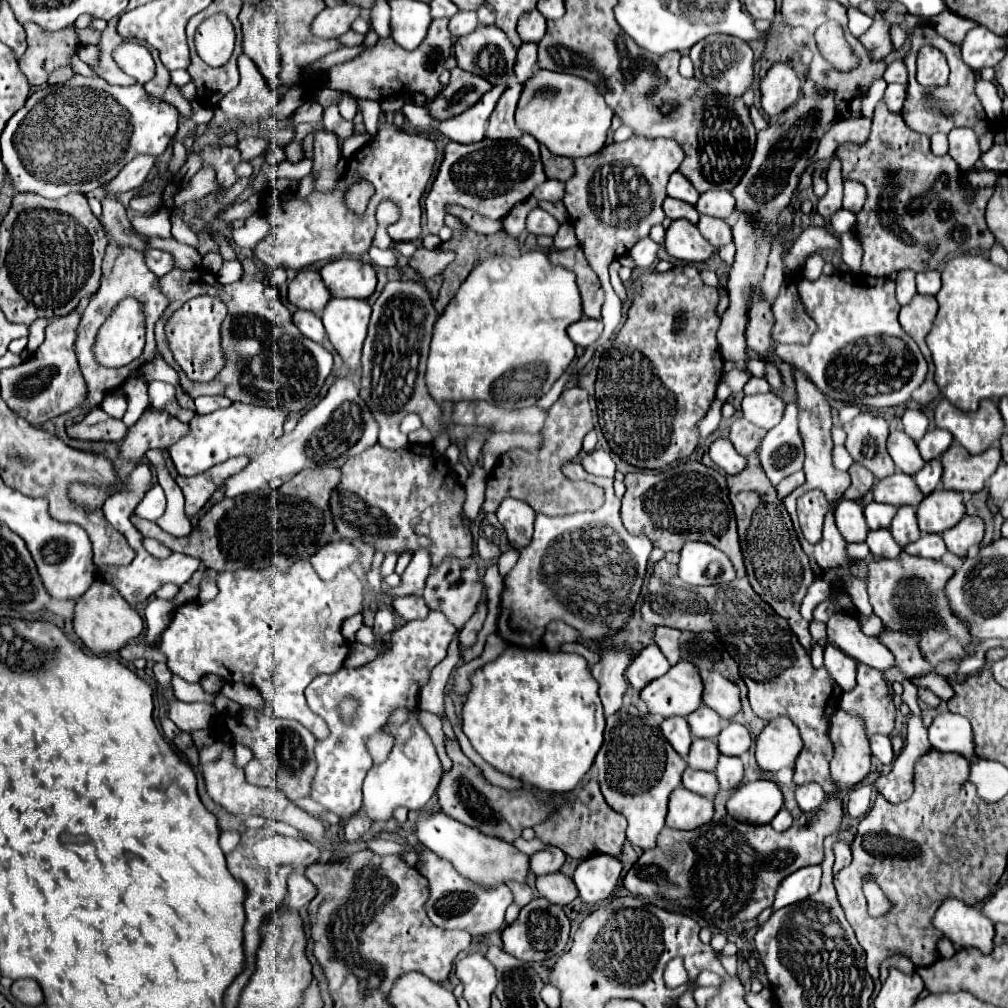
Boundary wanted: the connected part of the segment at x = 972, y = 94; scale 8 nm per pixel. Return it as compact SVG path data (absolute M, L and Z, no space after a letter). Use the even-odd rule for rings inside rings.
M916 25L914 31L912 31L912 35L910 35L910 43L912 43L912 47L922 47L922 45L938 47L944 53L944 57L948 59L950 79L948 79L948 85L942 87L942 89L922 89L918 85L918 81L916 81L916 75L912 73L912 47L910 47L910 51L904 57L904 63L908 67L908 95L906 95L906 101L904 101L904 107L902 107L902 117L904 117L906 125L912 131L926 133L926 135L934 135L938 131L948 133L954 127L970 127L978 135L984 135L984 131L988 129L990 123L988 123L986 113L982 109L982 103L980 103L980 99L976 97L976 91L974 91L974 87L976 87L976 75L962 61L960 47L954 45L954 43L950 43L950 41L946 41L930 25Z

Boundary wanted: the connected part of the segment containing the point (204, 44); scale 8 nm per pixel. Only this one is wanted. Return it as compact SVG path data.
M216 13L216 17L206 19L198 27L194 38L198 55L212 67L222 67L228 63L234 51L234 41L234 27L224 13Z

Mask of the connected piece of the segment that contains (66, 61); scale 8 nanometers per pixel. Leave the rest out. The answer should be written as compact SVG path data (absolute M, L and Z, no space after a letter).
M24 23L24 29L28 35L28 49L20 69L28 77L30 85L44 87L48 85L50 73L60 67L70 67L70 57L80 49L78 33L74 27L68 27L46 35L36 23Z

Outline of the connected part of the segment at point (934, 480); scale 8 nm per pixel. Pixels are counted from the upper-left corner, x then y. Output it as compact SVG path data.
M940 459L928 461L928 463L914 475L914 481L916 481L918 489L922 491L922 495L932 493L932 491L940 485L940 479L942 479L942 463L940 463Z

